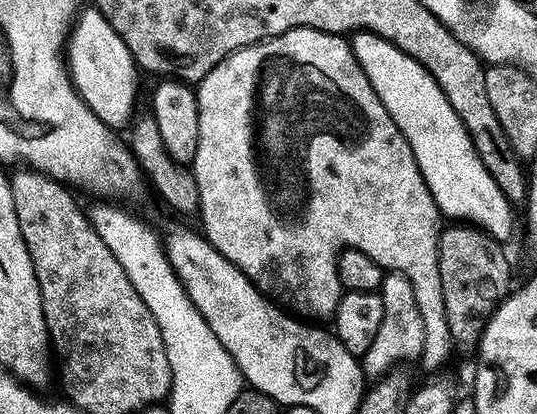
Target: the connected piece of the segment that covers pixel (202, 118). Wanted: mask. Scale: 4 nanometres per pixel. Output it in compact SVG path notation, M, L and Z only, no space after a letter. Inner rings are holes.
M301 26L284 32L275 38L258 42L255 46L245 46L243 50L232 52L202 82L197 83L199 116L199 147L196 148L192 171L199 188L201 229L211 244L257 288L265 294L271 303L279 307L287 306L294 314L302 318L333 319L338 302L343 296L342 285L338 279L338 255L343 250L359 250L372 256L381 265L383 271L404 274L408 284L412 284L412 293L416 296L416 308L420 310L420 320L424 322L424 348L420 365L430 372L438 372L450 358L452 343L448 316L444 312L444 288L440 288L440 264L438 263L438 236L440 211L434 202L432 192L416 164L416 156L408 140L384 108L380 96L372 88L368 76L360 68L354 56L351 43L341 34L329 34Z

